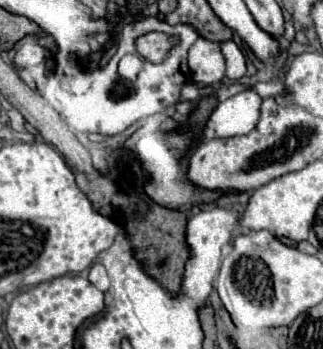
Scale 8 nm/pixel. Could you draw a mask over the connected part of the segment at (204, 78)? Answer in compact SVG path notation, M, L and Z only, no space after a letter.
M198 38L188 52L188 66L194 82L198 84L218 84L224 78L224 56L218 42Z

